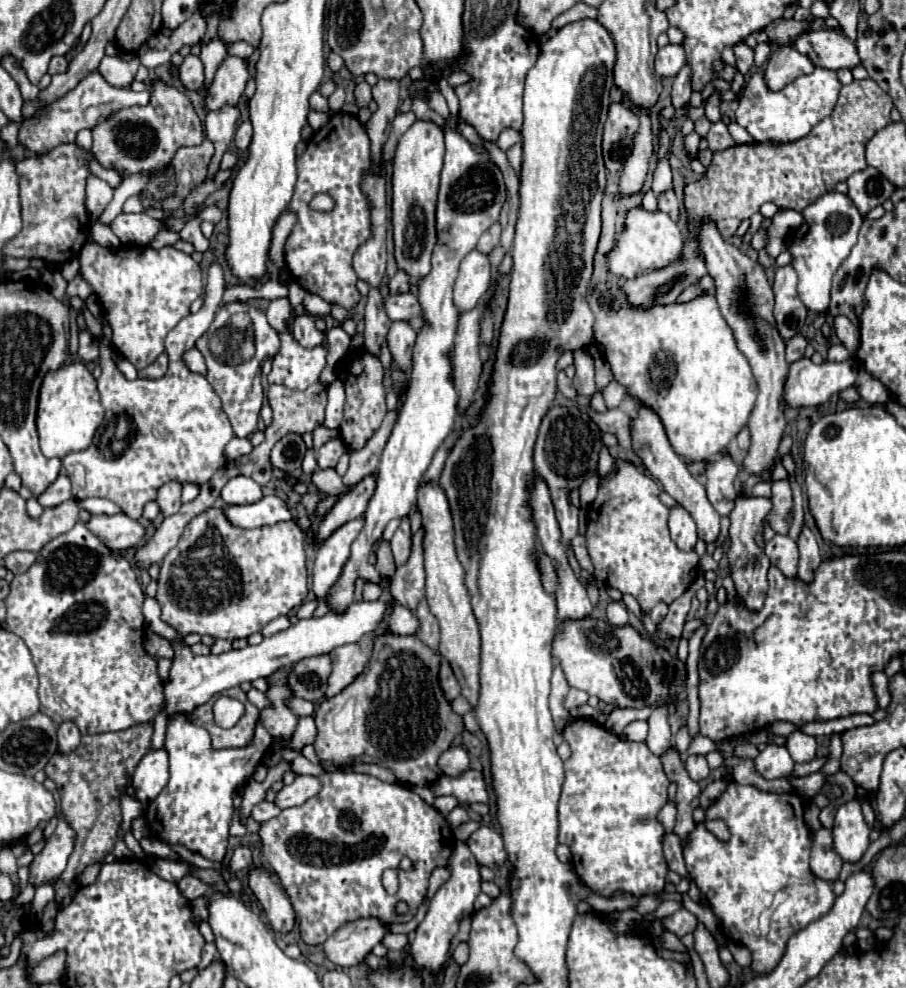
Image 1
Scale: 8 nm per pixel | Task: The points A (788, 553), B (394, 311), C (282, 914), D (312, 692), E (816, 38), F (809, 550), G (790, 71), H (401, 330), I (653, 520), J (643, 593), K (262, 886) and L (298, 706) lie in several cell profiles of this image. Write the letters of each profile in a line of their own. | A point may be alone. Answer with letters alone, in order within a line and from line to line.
A
B
C K
D
E
F
G
H
I J
L

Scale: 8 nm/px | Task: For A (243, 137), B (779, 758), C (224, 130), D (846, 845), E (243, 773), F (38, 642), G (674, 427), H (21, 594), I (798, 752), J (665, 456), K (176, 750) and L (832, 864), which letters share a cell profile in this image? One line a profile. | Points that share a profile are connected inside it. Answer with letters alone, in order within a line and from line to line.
A
B
C
D
E K
F H
G
I
J
L

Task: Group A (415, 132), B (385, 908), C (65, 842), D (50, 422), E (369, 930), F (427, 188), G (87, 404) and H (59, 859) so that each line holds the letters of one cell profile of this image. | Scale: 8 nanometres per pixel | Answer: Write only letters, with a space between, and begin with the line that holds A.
A F
B
C H
D G
E

